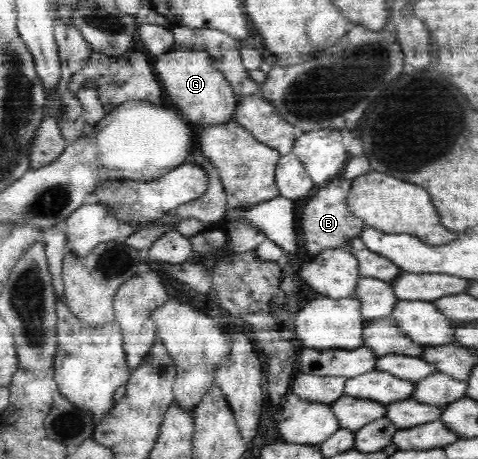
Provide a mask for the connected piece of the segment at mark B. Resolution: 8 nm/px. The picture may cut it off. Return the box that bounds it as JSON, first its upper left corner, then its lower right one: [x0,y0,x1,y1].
[299,178,365,256]

